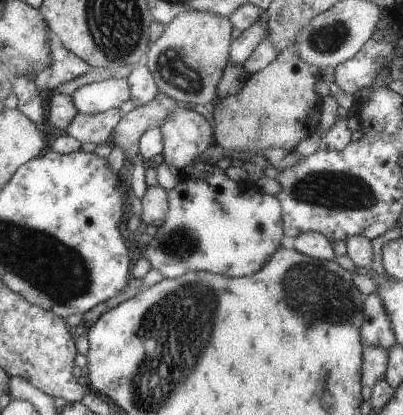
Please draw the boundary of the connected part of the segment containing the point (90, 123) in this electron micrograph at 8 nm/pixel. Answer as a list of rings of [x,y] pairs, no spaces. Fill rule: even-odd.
[[[118,108],[90,115],[75,113],[65,132],[80,143],[93,142],[98,145],[111,138],[113,127],[120,118]]]

